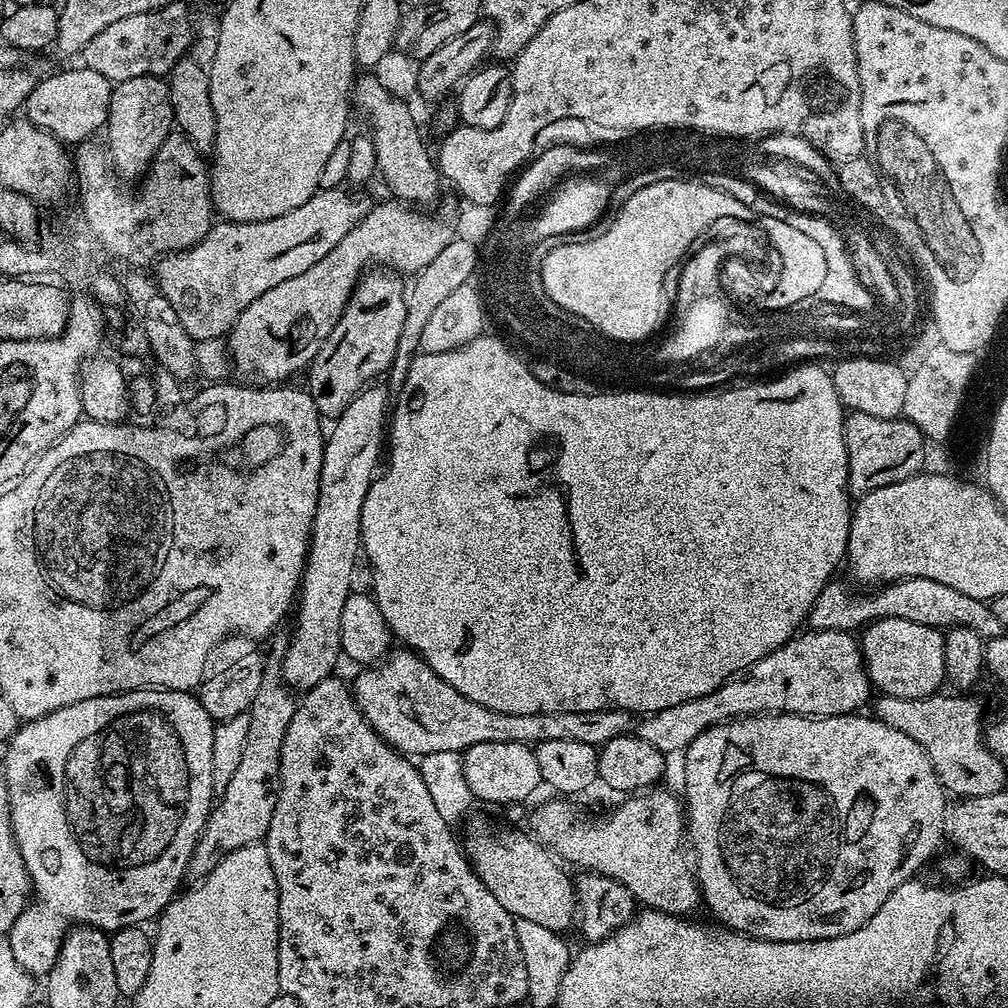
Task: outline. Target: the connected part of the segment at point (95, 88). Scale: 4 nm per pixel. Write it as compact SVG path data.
M83 66L56 72L53 76L37 79L34 90L28 96L22 112L27 120L42 131L49 132L65 145L75 146L91 141L96 131L108 123L108 111L112 101L111 80L102 78L98 70Z

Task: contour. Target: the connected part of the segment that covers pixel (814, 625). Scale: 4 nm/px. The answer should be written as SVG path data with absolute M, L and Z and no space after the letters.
M919 576L895 580L893 584L885 584L875 590L857 590L851 583L848 584L843 584L840 578L836 578L825 586L822 594L818 594L814 606L808 611L806 624L809 629L818 632L822 630L852 632L863 629L874 620L889 616L906 618L906 622L918 622L922 626L941 630L947 630L953 626L969 628L988 640L1005 635L1006 632L1002 622L998 622L997 616L994 615L992 607L985 601L970 598L967 594L961 594L951 586L942 586L942 582L934 582L930 578Z

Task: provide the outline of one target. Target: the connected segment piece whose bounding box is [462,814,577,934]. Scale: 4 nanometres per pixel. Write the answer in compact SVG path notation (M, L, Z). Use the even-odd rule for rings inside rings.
M484 816L467 817L463 825L464 836L462 835L462 847L464 855L468 858L468 863L486 886L494 898L498 898L498 903L502 905L502 910L506 910L516 920L529 920L530 922L539 922L546 926L548 930L564 934L567 928L573 927L576 915L576 890L573 877L564 873L565 865L545 845L536 839L535 835L527 831L515 832L512 828L495 828Z

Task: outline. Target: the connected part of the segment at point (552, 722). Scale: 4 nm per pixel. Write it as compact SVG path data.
M413 650L393 651L383 660L365 667L356 676L356 684L351 685L356 705L362 715L380 738L392 745L397 752L409 757L419 758L426 754L442 754L443 752L464 753L470 746L478 746L478 742L518 742L535 746L541 740L559 738L569 742L586 742L602 745L610 742L610 738L629 735L634 728L633 713L621 708L603 708L602 710L566 710L565 712L543 712L542 714L506 714L502 710L494 710L492 706L482 706L454 690L452 681L444 680L434 674L419 652Z

